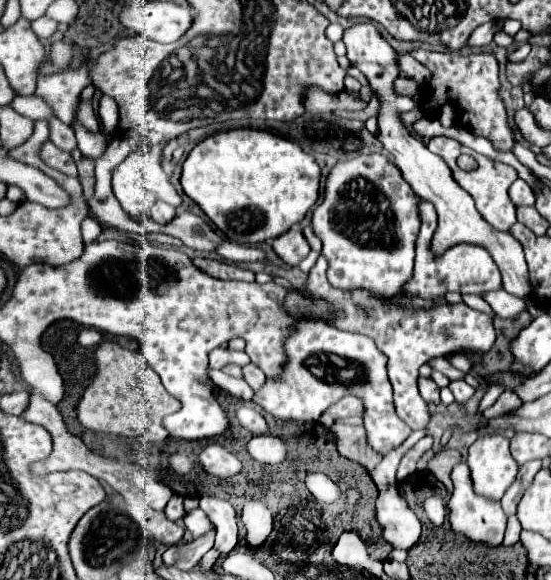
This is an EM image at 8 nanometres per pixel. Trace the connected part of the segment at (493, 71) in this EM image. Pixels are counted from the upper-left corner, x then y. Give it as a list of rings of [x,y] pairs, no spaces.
[[[426,49],[412,51],[412,57],[416,57],[420,63],[424,63],[434,79],[430,83],[430,103],[424,103],[422,109],[428,117],[432,117],[444,103],[452,103],[458,113],[458,125],[464,129],[474,131],[476,135],[482,135],[492,141],[492,145],[498,151],[512,151],[514,137],[512,129],[506,121],[506,109],[504,103],[498,99],[498,61],[490,53],[472,53],[472,55],[460,55],[460,53],[434,53]]]

